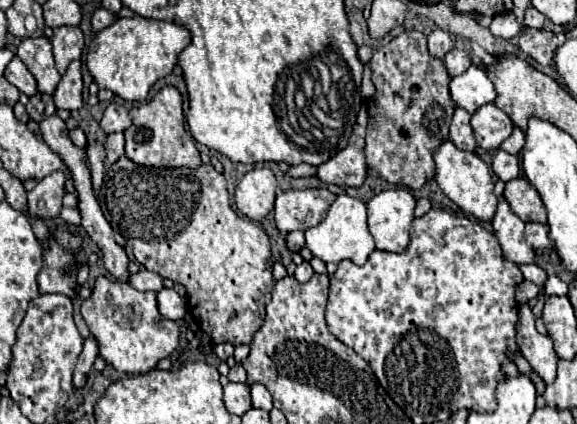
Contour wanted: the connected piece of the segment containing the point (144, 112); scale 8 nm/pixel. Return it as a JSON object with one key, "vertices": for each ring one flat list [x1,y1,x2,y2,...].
{"vertices":[[165,86,149,102,131,108,129,116,133,120,133,126,125,130,125,154,129,160,141,166,159,166,159,168,201,166,201,158,195,148,193,136,185,130,183,98,175,86]]}

